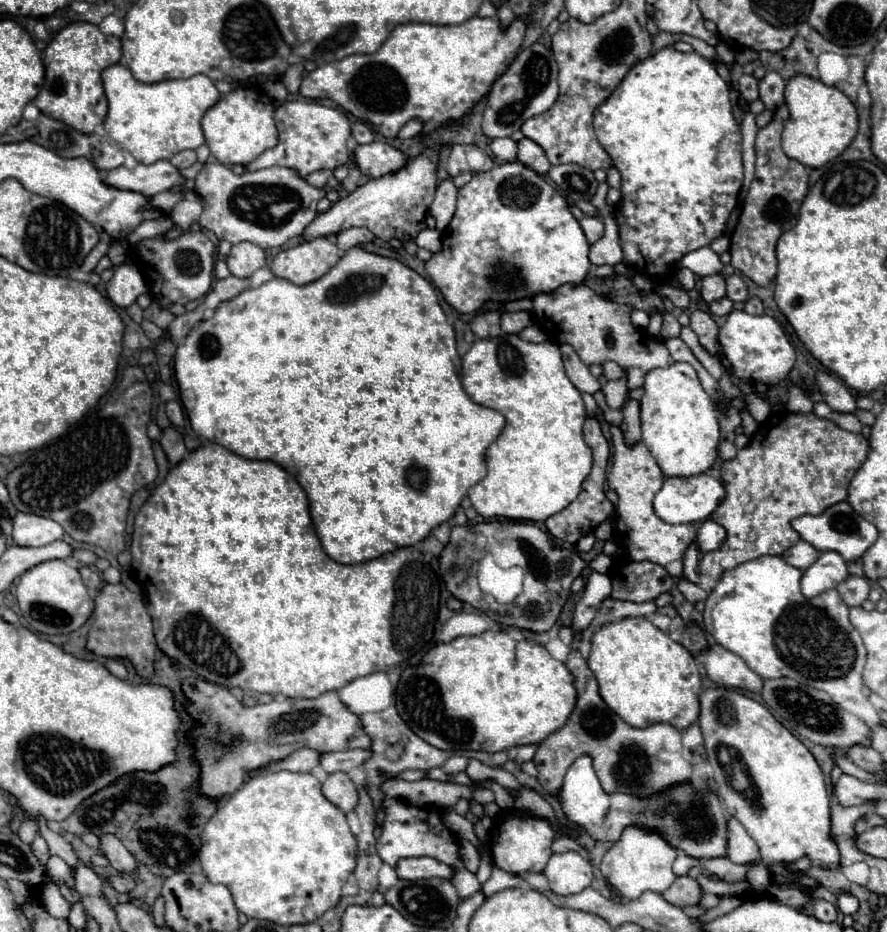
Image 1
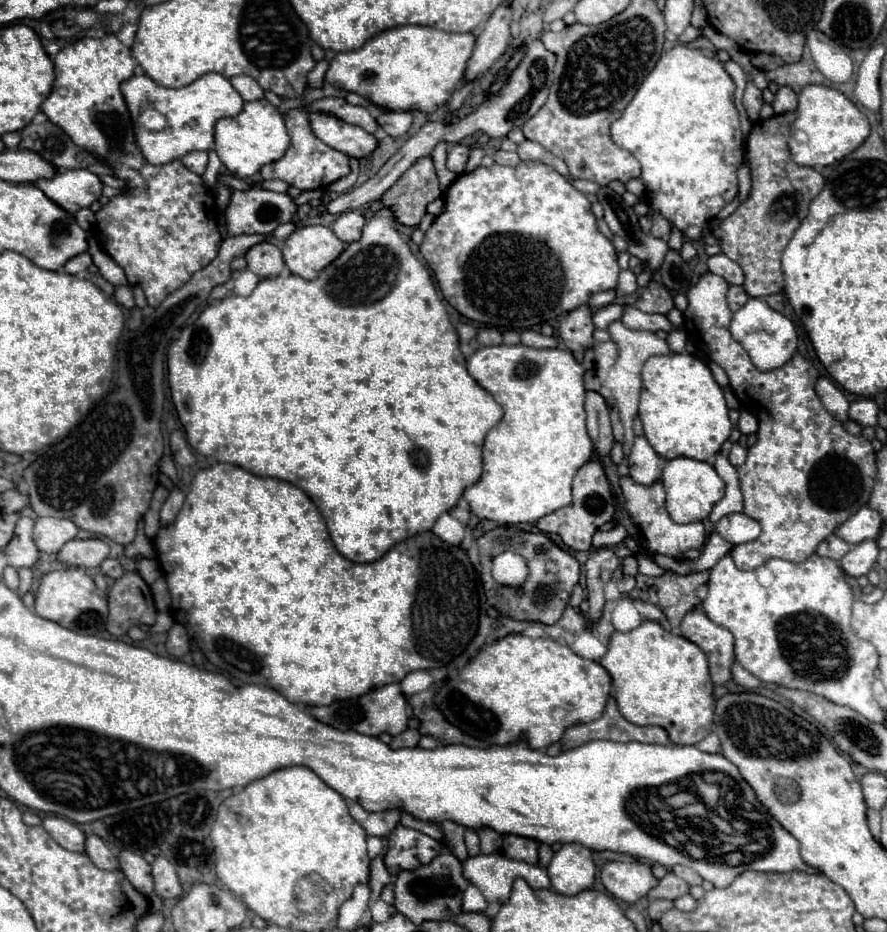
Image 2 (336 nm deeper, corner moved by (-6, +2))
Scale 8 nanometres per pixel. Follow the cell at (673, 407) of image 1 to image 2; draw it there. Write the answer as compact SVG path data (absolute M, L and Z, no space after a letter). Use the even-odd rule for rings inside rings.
M690 353L650 357L642 367L642 381L640 421L644 423L648 443L660 457L694 457L696 461L708 461L720 451L722 443L730 437L732 423L722 389L706 363Z

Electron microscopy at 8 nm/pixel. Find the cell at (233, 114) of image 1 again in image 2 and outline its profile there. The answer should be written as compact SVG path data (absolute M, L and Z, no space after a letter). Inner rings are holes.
M266 99L244 103L242 113L236 115L236 117L220 119L216 123L214 133L216 133L216 147L214 149L216 149L218 157L220 157L220 161L224 163L224 167L232 175L238 175L240 179L252 177L264 165L278 161L286 153L286 149L290 145L290 137L288 137L282 115Z

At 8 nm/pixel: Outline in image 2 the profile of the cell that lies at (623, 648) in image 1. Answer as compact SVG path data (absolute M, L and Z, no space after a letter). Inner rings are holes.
M644 621L640 627L628 633L614 633L608 643L608 653L602 657L600 665L612 675L618 709L630 723L664 727L670 741L678 745L696 745L712 731L714 685L708 673L708 659L698 645L684 639L682 635L672 635L654 621Z

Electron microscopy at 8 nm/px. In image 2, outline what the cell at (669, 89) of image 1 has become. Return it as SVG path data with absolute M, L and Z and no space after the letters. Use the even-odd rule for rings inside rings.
M676 45L660 57L656 67L642 81L632 103L612 125L612 141L630 151L642 165L640 179L646 185L644 197L648 205L658 209L690 239L698 239L710 219L714 219L738 193L736 171L742 163L742 131L734 107L734 87L722 61L706 57L698 49Z

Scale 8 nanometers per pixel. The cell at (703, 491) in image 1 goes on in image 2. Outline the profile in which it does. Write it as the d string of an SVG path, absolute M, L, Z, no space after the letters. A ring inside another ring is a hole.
M690 457L668 459L662 471L662 485L666 487L666 509L670 517L678 523L692 523L706 519L714 503L718 503L724 497L724 481L718 477L714 467Z

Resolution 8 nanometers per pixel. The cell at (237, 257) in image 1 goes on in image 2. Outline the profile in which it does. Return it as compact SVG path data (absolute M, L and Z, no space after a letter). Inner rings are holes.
M258 243L246 253L248 269L254 271L260 279L274 277L284 271L284 259L276 245L272 243Z

